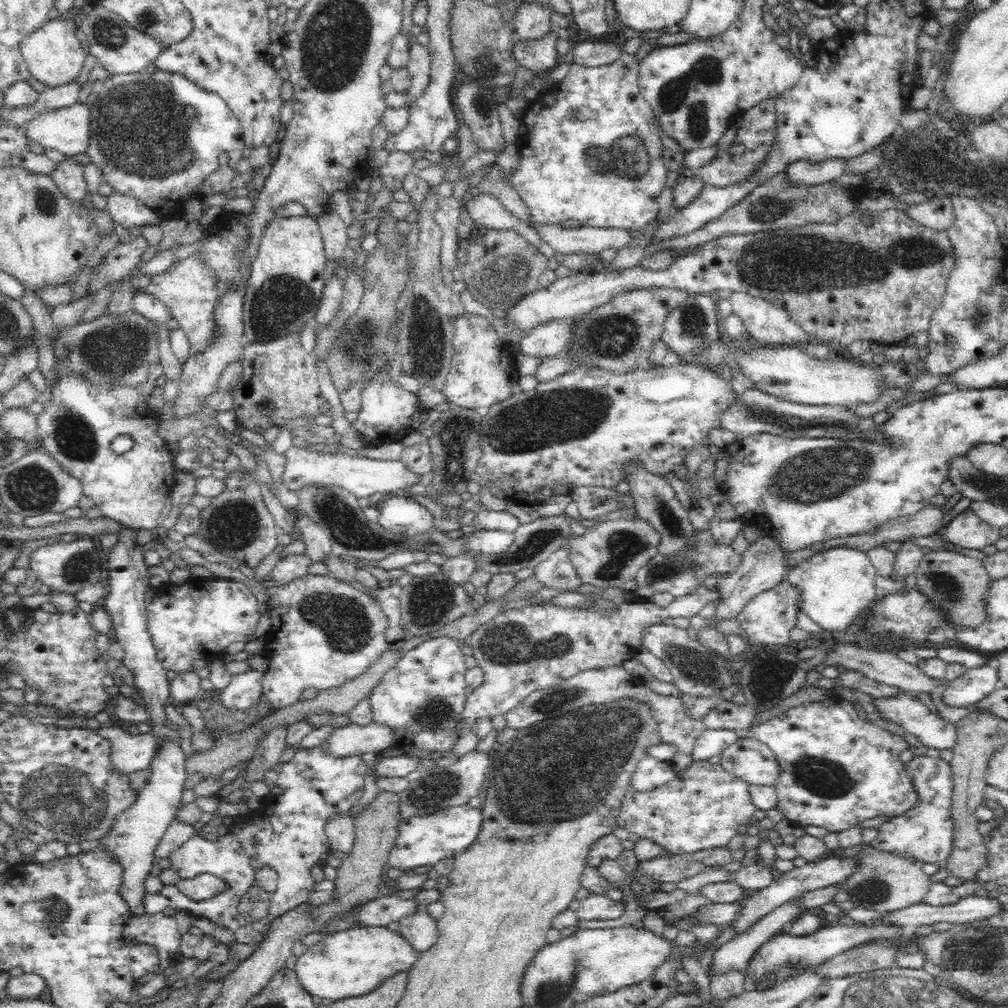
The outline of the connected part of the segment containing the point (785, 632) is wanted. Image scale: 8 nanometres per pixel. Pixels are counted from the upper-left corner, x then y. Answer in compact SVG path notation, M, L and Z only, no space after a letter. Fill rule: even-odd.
M788 579L780 581L776 586L756 593L745 602L740 612L735 616L746 634L754 643L766 646L787 645L790 640L790 632L796 628L796 616L800 611L799 592Z

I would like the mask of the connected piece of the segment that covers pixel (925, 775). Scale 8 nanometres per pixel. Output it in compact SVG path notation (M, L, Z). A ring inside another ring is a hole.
M926 755L914 756L912 760L910 760L910 762L905 764L905 770L906 770L906 773L910 776L910 779L912 780L912 785L914 786L914 789L916 790L916 795L918 795L918 804L916 804L914 808L910 808L910 810L906 810L906 813L900 814L900 816L894 816L891 818L891 820L888 820L885 824L882 824L878 828L880 833L878 834L875 840L872 840L870 844L871 849L886 851L887 853L904 856L904 858L912 857L912 860L915 860L916 862L937 864L937 865L940 865L941 868L944 868L948 855L950 854L950 851L952 848L953 831L955 830L953 816L951 815L951 807L953 806L953 775L952 775L952 770L951 770L951 764L943 762L940 757L929 758Z

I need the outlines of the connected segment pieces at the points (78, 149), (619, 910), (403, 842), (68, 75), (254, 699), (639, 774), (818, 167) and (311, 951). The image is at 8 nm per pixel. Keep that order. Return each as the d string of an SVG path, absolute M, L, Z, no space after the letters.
M78 102L60 110L44 112L28 122L24 129L28 140L30 138L46 148L72 157L88 150L92 134L90 124L90 107Z
M592 893L582 900L576 912L580 920L604 920L622 916L624 909L625 904L616 895Z
M452 806L426 817L415 817L409 822L400 822L399 836L389 854L387 867L409 871L414 866L433 866L439 859L456 856L476 840L482 828L482 812L472 806Z
M60 16L48 19L42 26L29 32L19 47L24 60L28 63L31 76L48 87L61 86L78 79L88 54L87 47L78 32L78 23L74 18L60 18Z
M256 668L232 675L228 686L218 696L222 706L244 712L258 704L263 699L262 677L262 669Z
M652 756L644 758L639 764L633 777L631 789L638 792L655 790L668 785L677 778L671 762L660 761Z
M834 157L818 162L808 159L795 160L785 171L794 183L815 185L844 176L848 173L847 168L848 159Z
M368 925L336 931L324 936L296 959L295 973L302 988L312 996L336 1001L368 994L376 990L386 978L400 971L408 971L418 957L404 937L387 927Z

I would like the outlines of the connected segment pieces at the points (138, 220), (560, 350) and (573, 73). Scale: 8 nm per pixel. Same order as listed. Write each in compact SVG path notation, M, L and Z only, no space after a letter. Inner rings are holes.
M117 192L108 196L105 210L114 224L120 224L126 229L133 226L158 225L162 221L160 216L140 204L134 197Z
M578 319L553 321L534 328L520 340L520 353L541 360L545 357L565 355L566 350L570 348L570 338L572 338L570 330L576 322Z
M624 52L616 62L608 66L584 66L574 63L571 70L559 83L552 85L546 91L535 98L520 117L519 133L515 140L519 151L518 167L514 171L503 171L503 178L507 180L509 186L517 194L527 208L527 216L534 225L541 226L566 226L567 221L580 220L583 225L595 227L618 227L641 230L658 216L658 205L656 197L662 194L668 182L668 166L662 157L664 145L662 145L662 127L658 119L654 116L650 103L646 101L640 91L639 85L639 60L635 55Z

